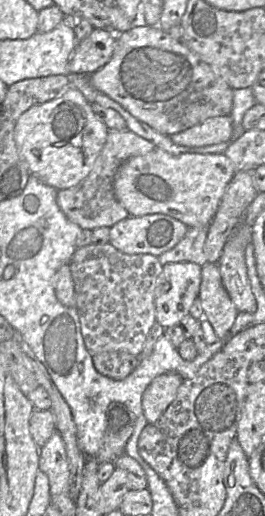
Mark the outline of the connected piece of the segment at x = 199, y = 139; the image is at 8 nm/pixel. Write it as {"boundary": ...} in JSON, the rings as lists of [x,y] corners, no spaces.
{"boundary":[[[230,115],[209,118],[202,124],[170,135],[170,138],[175,144],[188,147],[230,142],[233,139],[232,119]]]}

